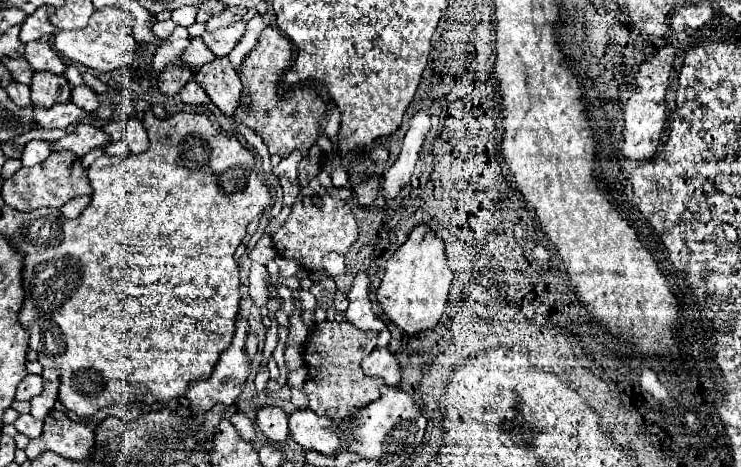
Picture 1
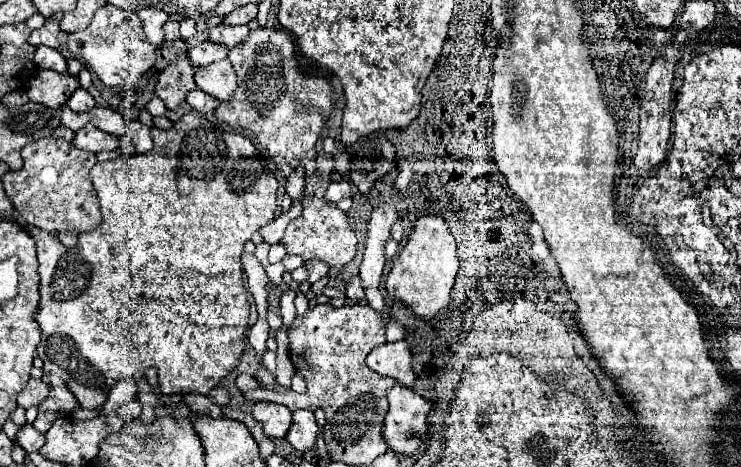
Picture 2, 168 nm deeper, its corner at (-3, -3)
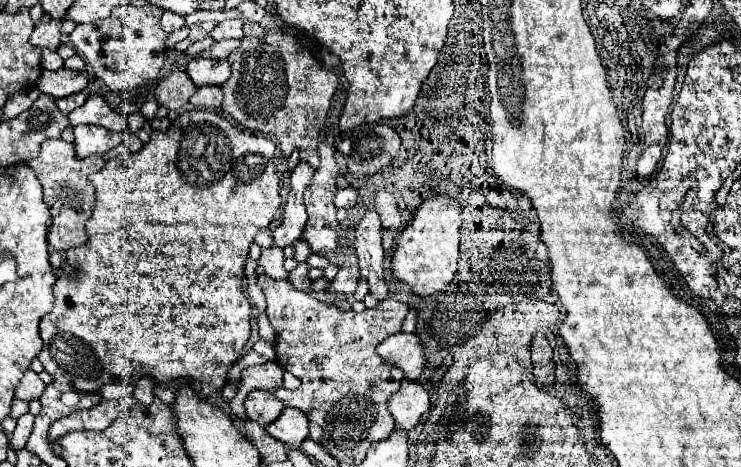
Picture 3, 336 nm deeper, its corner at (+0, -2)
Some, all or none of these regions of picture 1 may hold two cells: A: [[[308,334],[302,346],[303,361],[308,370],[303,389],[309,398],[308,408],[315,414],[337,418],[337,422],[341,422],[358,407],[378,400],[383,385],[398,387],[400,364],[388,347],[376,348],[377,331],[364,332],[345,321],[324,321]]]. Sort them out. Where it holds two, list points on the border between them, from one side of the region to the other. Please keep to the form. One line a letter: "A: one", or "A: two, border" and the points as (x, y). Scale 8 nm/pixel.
A: two, border (375, 348), (359, 365), (367, 376), (377, 376), (384, 384)

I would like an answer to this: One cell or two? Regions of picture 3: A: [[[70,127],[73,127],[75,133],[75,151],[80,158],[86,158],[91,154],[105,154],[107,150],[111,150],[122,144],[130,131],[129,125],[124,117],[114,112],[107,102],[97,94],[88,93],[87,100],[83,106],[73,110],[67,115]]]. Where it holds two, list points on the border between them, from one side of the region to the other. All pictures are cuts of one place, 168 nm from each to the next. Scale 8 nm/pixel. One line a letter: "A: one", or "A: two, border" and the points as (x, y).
A: two, border (73, 127), (79, 124), (94, 124), (113, 131), (127, 132)

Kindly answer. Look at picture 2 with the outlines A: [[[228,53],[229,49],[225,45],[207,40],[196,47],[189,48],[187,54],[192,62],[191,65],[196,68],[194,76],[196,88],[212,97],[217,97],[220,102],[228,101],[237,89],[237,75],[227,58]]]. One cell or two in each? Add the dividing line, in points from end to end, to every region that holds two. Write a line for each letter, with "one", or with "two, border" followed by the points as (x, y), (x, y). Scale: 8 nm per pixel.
A: two, border (226, 58), (209, 62), (196, 69)

